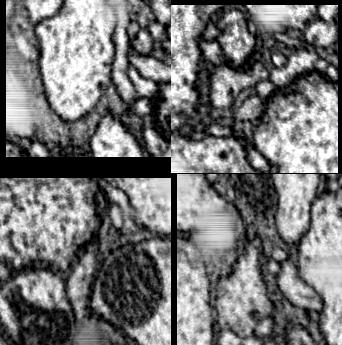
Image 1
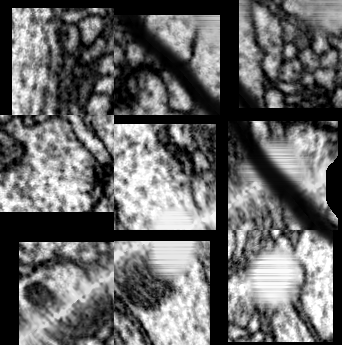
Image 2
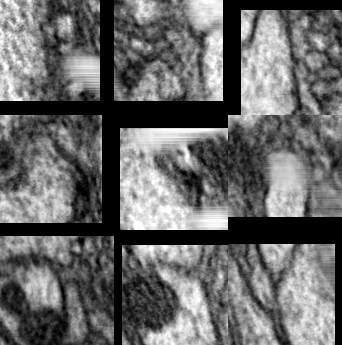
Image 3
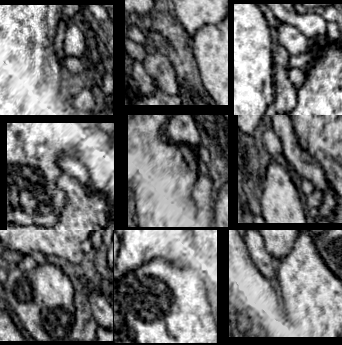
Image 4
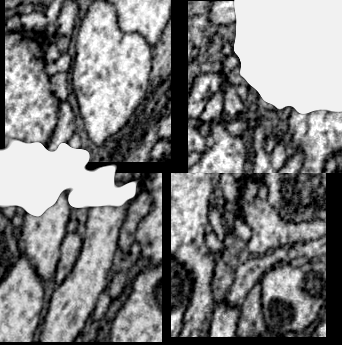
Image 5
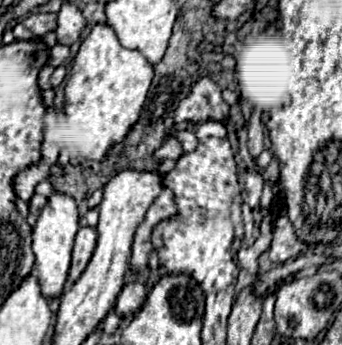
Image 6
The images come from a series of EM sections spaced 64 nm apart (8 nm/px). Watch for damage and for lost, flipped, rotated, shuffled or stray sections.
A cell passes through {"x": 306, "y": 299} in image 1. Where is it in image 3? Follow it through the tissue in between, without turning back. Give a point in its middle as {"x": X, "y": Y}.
{"x": 260, "y": 282}

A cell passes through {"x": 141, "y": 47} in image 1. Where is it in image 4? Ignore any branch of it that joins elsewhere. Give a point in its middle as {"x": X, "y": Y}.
{"x": 291, "y": 39}

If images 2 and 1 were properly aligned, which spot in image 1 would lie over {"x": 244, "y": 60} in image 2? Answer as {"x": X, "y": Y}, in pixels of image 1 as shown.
{"x": 93, "y": 30}

